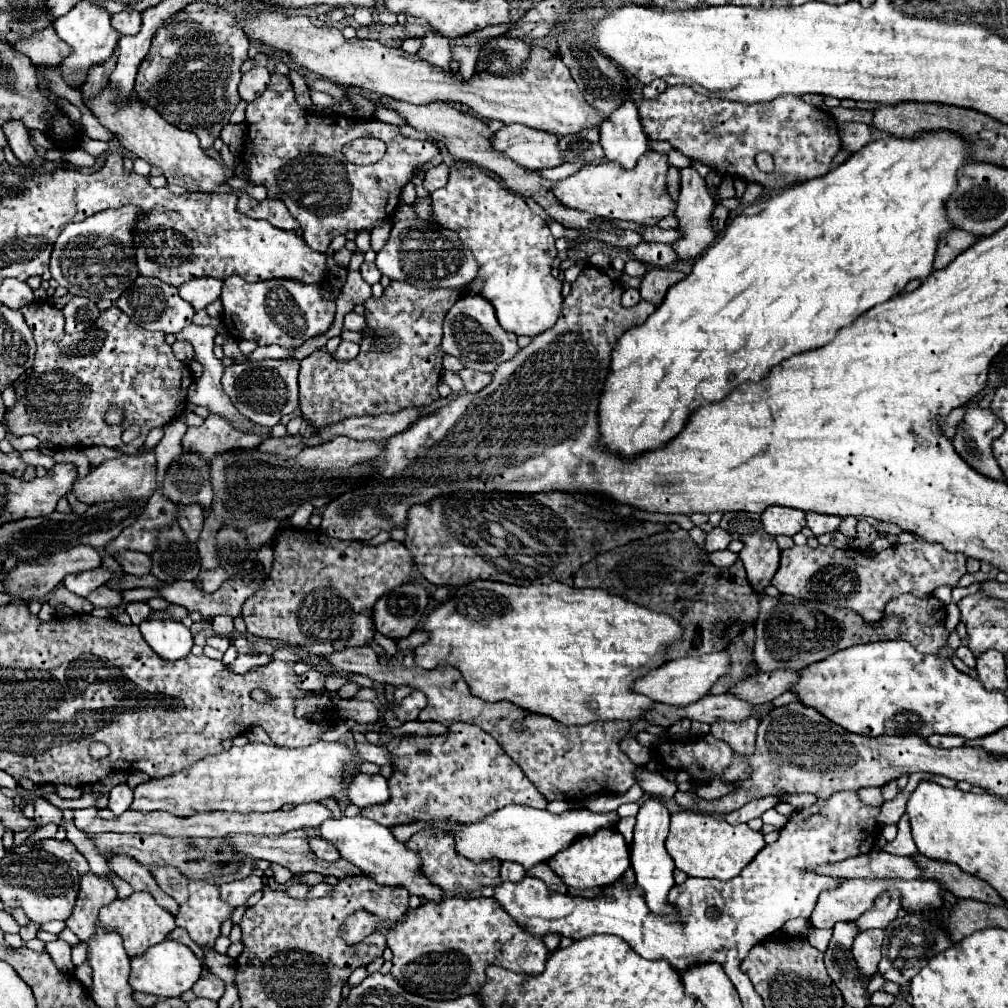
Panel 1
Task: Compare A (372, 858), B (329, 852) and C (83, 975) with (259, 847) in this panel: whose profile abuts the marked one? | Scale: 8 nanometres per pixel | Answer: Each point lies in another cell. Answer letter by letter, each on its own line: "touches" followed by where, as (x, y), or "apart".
A: touches (351, 863)
B: touches (317, 855)
C: apart

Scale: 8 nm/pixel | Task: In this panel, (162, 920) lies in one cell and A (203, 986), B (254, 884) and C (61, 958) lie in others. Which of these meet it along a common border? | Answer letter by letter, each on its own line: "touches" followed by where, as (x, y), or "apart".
A: apart
B: apart
C: apart

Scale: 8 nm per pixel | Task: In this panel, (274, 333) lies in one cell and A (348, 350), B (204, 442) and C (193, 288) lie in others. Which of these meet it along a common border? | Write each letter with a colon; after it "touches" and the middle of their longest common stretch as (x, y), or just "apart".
A: apart
B: apart
C: touches (221, 289)

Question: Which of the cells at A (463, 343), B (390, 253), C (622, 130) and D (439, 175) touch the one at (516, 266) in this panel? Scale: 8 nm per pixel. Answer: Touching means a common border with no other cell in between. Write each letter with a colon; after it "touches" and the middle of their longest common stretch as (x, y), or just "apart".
A: touches (496, 315)
B: touches (461, 240)
C: apart
D: touches (443, 185)

